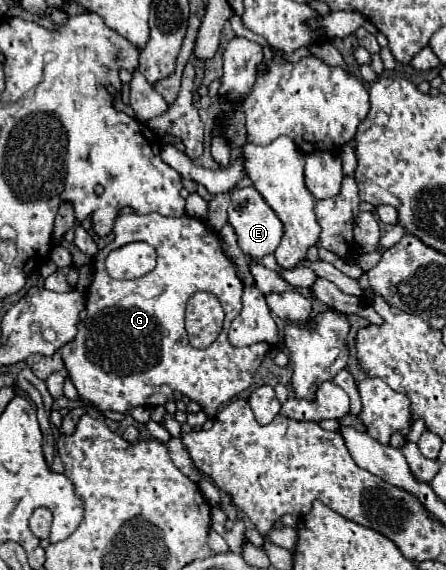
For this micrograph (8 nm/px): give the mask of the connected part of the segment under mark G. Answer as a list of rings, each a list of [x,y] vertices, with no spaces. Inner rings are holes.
[[[124,209],[116,219],[112,232],[115,235],[114,240],[104,249],[100,249],[98,255],[94,257],[94,279],[86,293],[88,317],[80,321],[78,335],[60,349],[62,361],[68,369],[68,375],[78,395],[90,401],[100,411],[128,413],[134,407],[164,405],[166,401],[172,399],[174,391],[180,391],[192,401],[200,403],[204,407],[204,413],[212,419],[218,413],[220,405],[232,401],[238,393],[242,393],[252,385],[254,373],[270,349],[266,343],[256,343],[250,347],[234,347],[228,341],[228,327],[232,319],[242,311],[244,285],[238,279],[230,259],[226,259],[216,231],[190,215],[182,215],[182,217],[164,217],[158,213],[138,215],[130,209]],[[135,241],[150,243],[154,249],[158,249],[156,269],[146,277],[132,279],[132,281],[112,279],[106,273],[104,259],[111,251]],[[196,291],[214,293],[226,313],[224,327],[218,335],[218,341],[214,341],[210,347],[204,349],[192,347],[188,341],[188,333],[184,331],[186,301]]]

